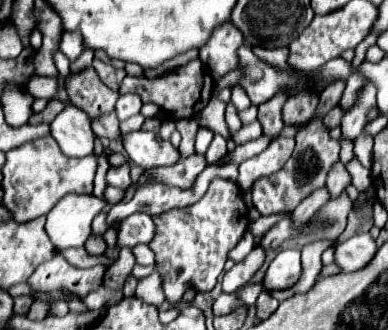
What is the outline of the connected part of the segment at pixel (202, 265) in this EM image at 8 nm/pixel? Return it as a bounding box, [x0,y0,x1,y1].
[149,176,249,304]

